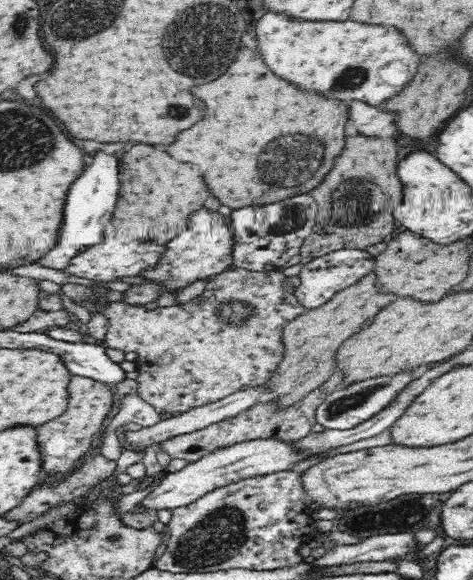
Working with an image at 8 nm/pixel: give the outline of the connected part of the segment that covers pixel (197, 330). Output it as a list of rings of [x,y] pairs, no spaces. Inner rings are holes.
[[[232,263],[226,271],[206,283],[202,294],[186,304],[148,310],[144,306],[108,301],[101,309],[109,323],[103,345],[137,355],[138,396],[160,414],[185,412],[215,403],[238,391],[261,387],[280,363],[284,327],[307,310],[295,294],[283,290],[284,279],[286,276],[282,271],[256,272]]]

